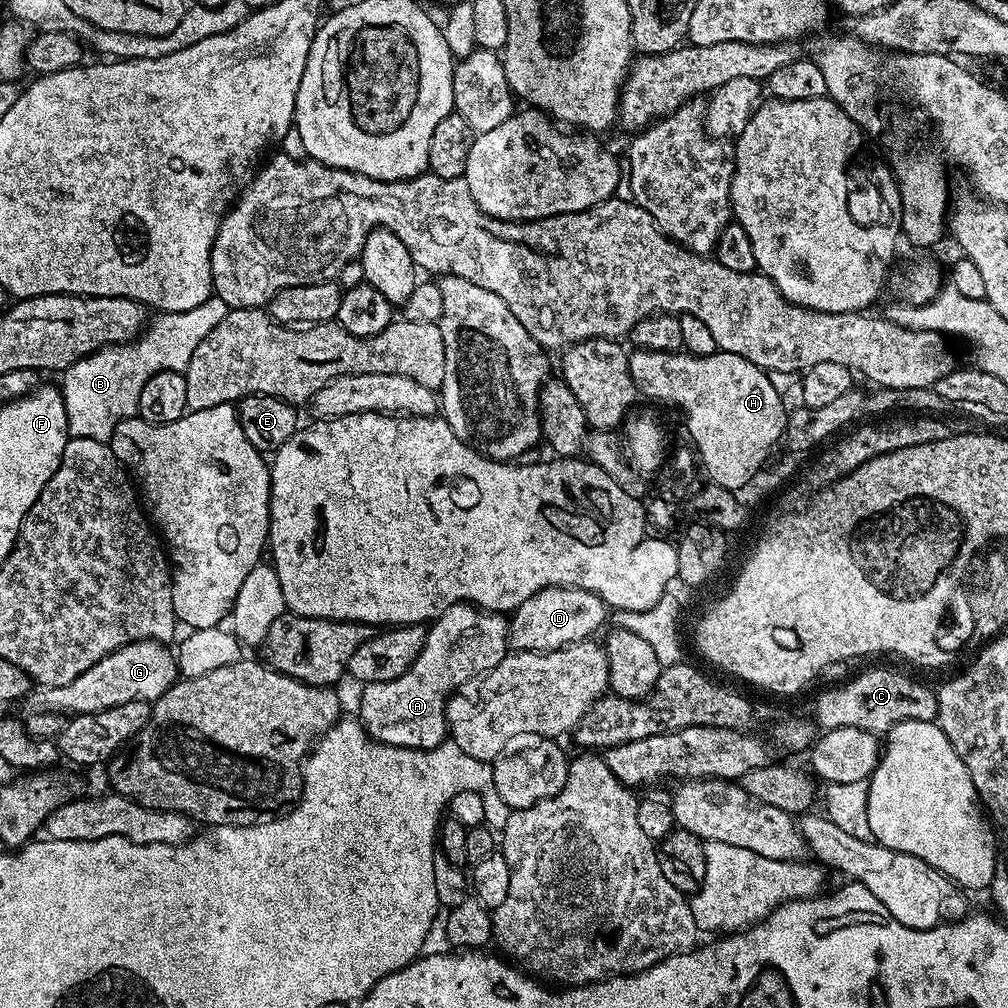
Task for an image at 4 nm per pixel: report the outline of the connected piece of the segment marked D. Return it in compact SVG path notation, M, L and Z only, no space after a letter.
M547 588L538 590L530 598L522 602L516 611L511 613L508 628L508 642L518 652L553 652L559 648L565 648L571 644L577 644L583 640L595 637L596 631L606 624L609 619L610 609L604 603L604 599L585 588Z

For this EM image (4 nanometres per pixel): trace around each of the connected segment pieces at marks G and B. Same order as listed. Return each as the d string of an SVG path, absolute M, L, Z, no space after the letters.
M135 640L112 651L94 666L83 671L73 682L64 686L44 688L41 709L71 715L98 713L124 702L147 700L154 702L178 678L177 659L168 646L156 640Z
M213 294L206 302L202 302L202 306L194 306L194 310L153 315L153 320L151 317L147 321L146 327L135 340L99 348L63 369L62 391L69 437L111 441L114 426L139 413L142 386L146 386L146 382L150 382L150 378L159 372L184 373L202 338L206 338L206 334L210 334L210 330L214 330L222 318L226 318L229 310L228 304Z

